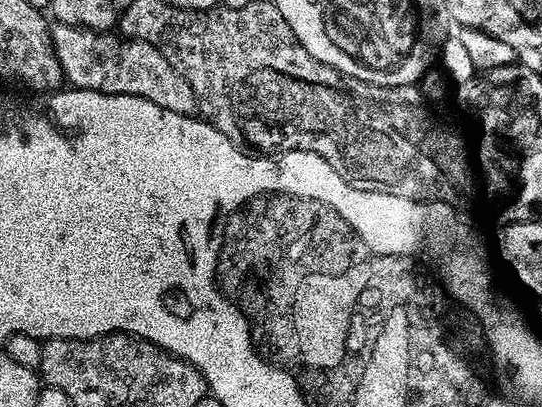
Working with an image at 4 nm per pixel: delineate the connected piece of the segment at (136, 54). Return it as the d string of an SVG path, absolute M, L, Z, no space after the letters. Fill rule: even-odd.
M54 23L50 28L50 40L54 46L54 56L60 61L65 82L71 88L80 91L99 91L105 95L131 95L140 97L144 101L152 101L152 105L160 105L160 109L168 109L172 113L193 116L198 111L196 95L192 93L192 87L188 81L173 67L156 49L147 43L127 41L125 38L117 37L110 33L99 33L89 31L83 27L73 27L63 23Z

